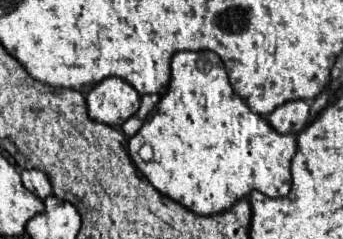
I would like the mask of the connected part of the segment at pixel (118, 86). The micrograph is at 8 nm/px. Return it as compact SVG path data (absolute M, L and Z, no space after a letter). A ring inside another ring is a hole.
M108 77L100 81L88 93L86 101L90 119L112 127L128 121L140 107L140 95L120 77Z

